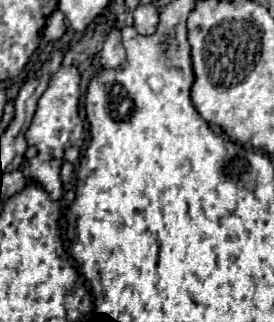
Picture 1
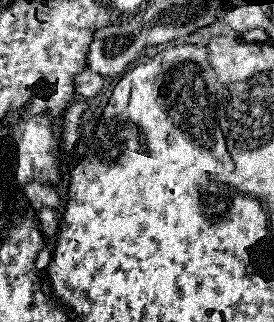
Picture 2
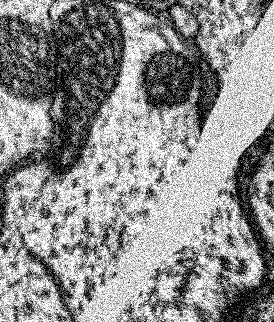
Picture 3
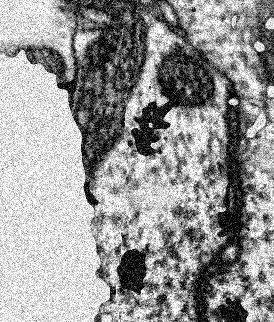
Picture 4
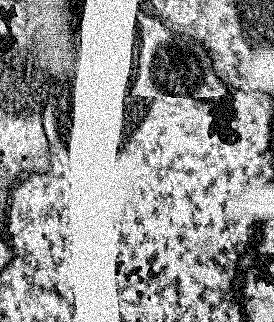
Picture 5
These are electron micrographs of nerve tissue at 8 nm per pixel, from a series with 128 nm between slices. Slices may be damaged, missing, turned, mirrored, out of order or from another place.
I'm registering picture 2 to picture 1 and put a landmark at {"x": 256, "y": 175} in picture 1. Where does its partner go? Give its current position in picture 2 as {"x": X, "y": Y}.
{"x": 246, "y": 224}

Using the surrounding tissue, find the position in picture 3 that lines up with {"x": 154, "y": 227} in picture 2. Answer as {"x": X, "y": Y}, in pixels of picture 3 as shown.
{"x": 115, "y": 181}

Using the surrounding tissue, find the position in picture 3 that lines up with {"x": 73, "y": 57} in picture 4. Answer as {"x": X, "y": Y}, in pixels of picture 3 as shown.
{"x": 47, "y": 25}

